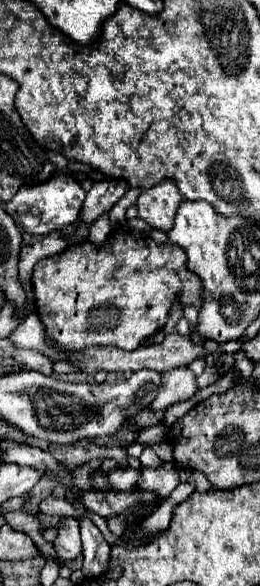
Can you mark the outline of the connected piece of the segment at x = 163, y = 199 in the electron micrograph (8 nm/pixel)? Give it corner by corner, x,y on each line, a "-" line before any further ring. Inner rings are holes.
163,180
137,198
139,218
155,230
169,232
173,228
173,218
181,202
183,196
179,194
177,184
173,180

